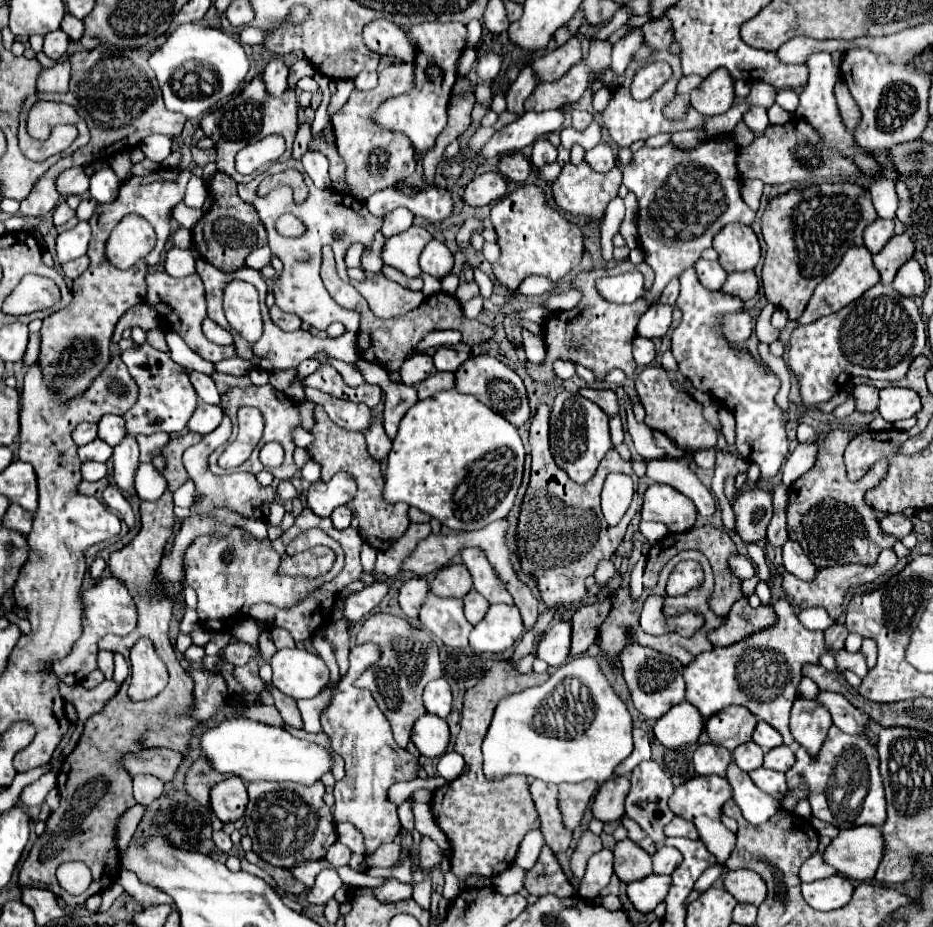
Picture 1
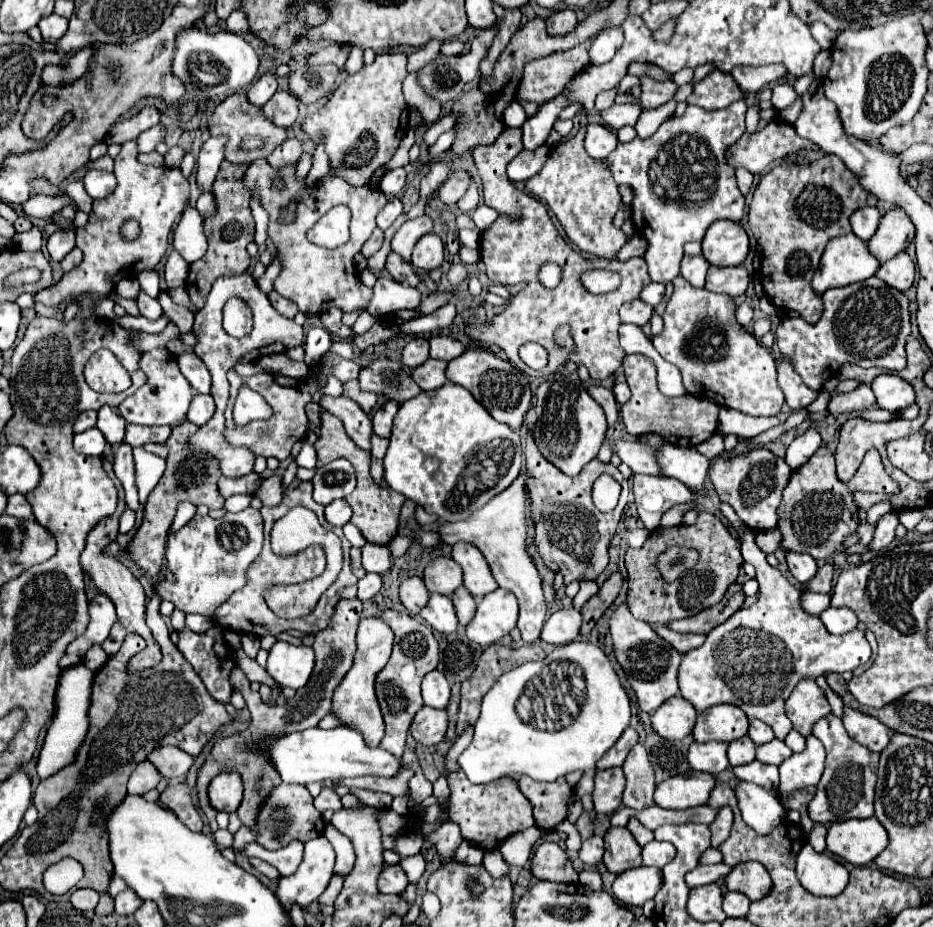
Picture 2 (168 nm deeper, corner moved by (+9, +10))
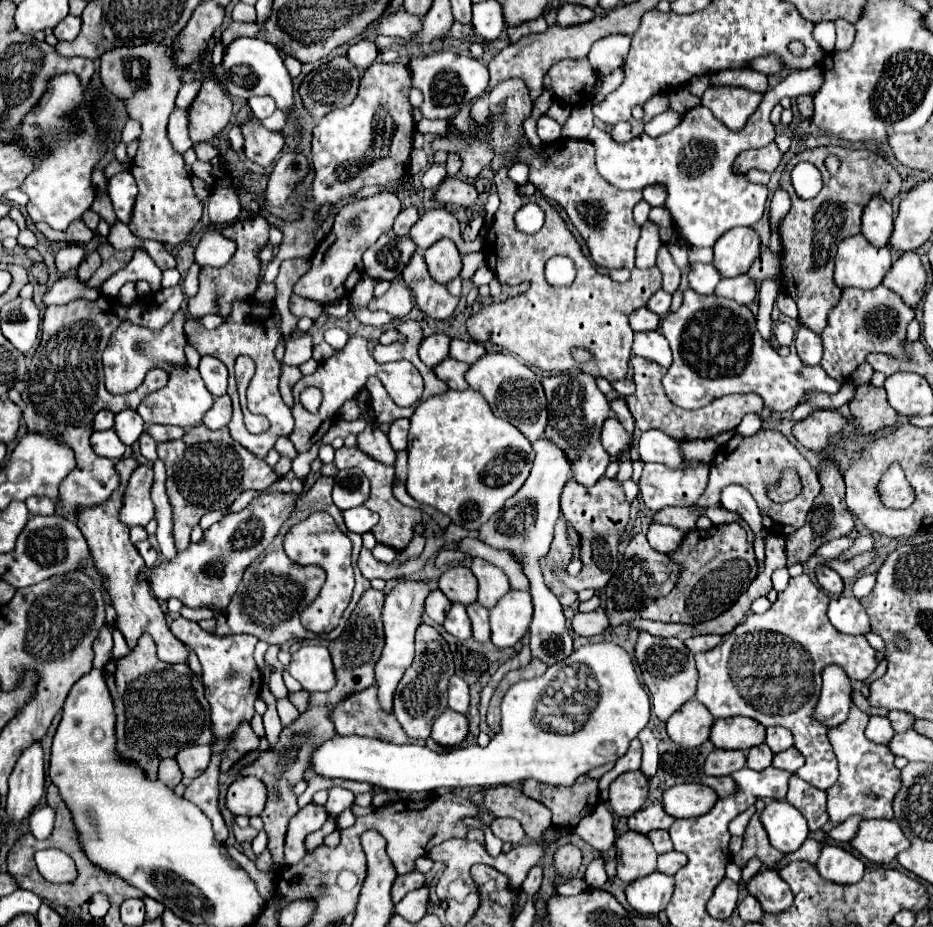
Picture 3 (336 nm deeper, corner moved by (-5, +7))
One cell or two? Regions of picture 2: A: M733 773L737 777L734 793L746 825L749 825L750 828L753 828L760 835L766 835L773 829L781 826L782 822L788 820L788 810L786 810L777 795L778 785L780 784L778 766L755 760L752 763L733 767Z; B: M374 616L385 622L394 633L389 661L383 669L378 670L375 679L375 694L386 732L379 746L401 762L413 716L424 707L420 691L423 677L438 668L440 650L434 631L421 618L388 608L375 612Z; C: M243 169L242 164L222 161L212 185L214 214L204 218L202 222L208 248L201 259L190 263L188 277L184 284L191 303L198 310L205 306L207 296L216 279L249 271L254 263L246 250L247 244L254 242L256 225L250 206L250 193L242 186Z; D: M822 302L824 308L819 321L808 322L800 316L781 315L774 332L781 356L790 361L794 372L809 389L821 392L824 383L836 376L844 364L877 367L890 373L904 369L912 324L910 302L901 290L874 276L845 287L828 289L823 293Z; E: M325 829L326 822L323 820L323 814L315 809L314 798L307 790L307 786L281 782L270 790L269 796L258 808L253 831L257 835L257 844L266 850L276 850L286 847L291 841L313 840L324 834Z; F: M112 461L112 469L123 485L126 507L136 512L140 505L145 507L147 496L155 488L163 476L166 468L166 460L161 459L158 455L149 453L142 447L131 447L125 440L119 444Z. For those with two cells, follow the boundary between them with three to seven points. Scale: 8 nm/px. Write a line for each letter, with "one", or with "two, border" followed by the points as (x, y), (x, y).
A: two, border (737, 778), (760, 784), (776, 794)
B: one
C: one
D: one
E: one
F: two, border (134, 448), (131, 452), (133, 457), (133, 475), (140, 504)

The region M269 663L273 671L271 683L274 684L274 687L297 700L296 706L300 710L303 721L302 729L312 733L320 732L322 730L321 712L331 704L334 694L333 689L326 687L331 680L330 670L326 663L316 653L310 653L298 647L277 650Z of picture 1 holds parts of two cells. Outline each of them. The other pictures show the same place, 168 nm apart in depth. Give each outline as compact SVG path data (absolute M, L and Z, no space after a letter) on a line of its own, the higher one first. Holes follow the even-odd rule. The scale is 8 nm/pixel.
M283 648L269 660L274 687L294 700L308 700L321 693L331 680L330 670L316 653L303 648Z
M325 688L317 696L308 700L297 700L296 706L300 710L301 719L303 721L302 729L307 732L318 733L322 730L321 712L331 704L334 690Z

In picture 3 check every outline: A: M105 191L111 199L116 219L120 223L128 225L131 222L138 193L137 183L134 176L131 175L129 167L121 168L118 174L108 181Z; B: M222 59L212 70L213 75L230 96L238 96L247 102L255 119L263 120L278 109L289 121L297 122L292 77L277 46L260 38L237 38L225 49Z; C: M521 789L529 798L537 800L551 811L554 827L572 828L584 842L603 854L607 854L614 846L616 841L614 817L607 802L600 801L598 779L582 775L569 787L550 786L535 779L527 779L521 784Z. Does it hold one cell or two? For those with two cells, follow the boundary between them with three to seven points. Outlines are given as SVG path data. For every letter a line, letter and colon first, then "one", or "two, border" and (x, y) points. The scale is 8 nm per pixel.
A: one
B: two, border (246, 101), (253, 96), (268, 95), (274, 101), (276, 108)
C: two, border (600, 801), (592, 811), (588, 812), (572, 828)

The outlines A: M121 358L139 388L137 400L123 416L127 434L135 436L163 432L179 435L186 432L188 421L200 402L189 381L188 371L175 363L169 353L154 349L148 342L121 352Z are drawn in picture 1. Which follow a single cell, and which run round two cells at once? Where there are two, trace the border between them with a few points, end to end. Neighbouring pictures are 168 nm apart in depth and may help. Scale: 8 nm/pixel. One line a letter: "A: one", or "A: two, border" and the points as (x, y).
A: one

